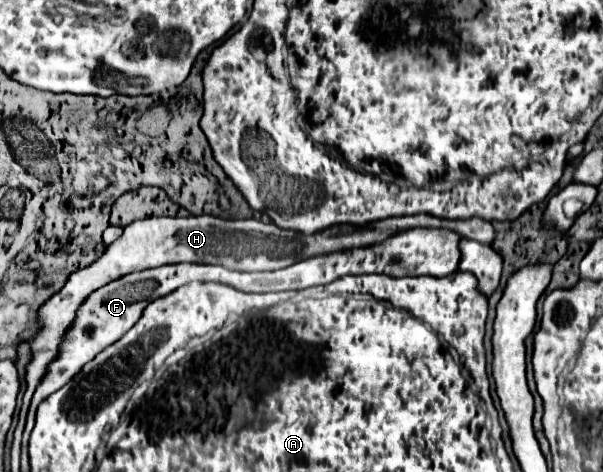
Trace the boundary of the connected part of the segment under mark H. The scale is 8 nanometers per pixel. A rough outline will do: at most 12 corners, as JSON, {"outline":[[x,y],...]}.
{"outline":[[216,216],[144,218],[38,308],[36,388],[92,290],[178,262],[278,270],[408,228],[490,244],[478,216],[336,224],[314,234]]}

